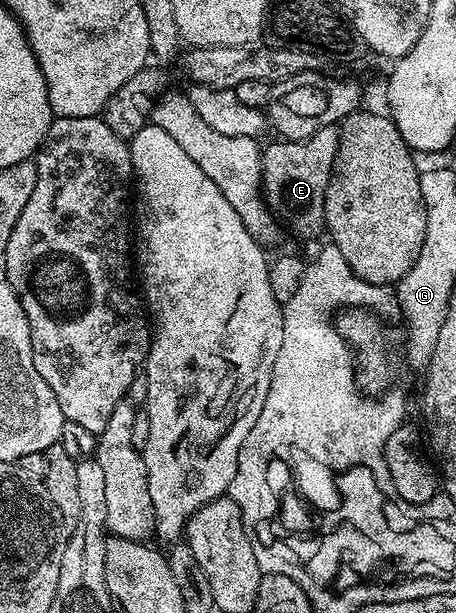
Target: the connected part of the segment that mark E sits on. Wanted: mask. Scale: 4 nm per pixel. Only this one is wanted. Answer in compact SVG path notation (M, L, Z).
M339 125L324 126L303 140L275 139L275 144L262 148L262 191L264 199L279 217L286 216L286 224L298 236L314 236L326 227L324 218L324 198L330 181L330 171L334 169L336 150L340 146Z

